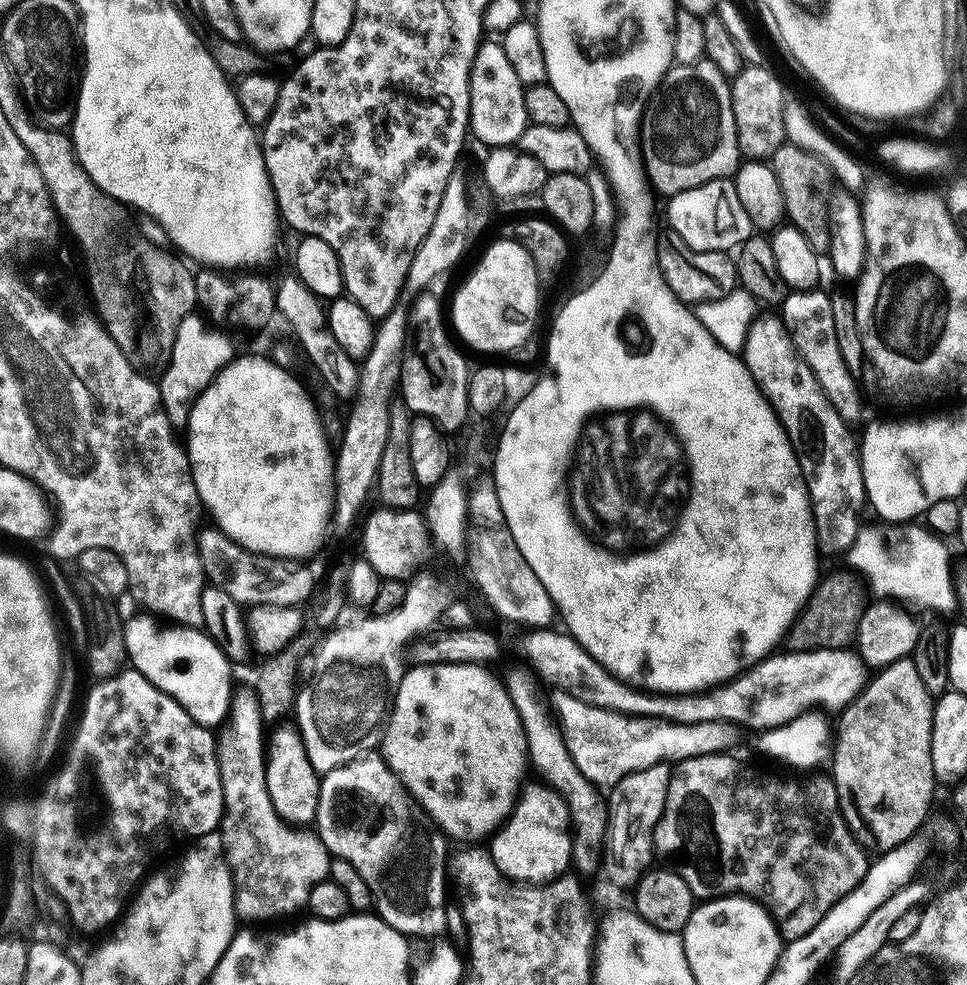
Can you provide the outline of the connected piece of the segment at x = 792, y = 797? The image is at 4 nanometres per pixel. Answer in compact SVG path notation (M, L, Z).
M732 754L686 758L672 768L670 786L666 790L666 806L662 810L662 818L658 822L658 826L654 830L654 842L656 843L655 851L659 855L661 852L668 859L665 861L676 869L676 873L686 882L686 886L690 886L692 895L697 901L714 900L717 896L733 894L751 896L753 900L759 900L771 912L777 928L780 929L781 937L785 941L797 940L802 938L802 934L814 930L814 926L818 926L818 922L822 922L826 913L842 898L846 898L846 894L850 894L850 890L854 890L854 886L858 886L858 882L862 882L870 863L870 856L864 845L859 844L856 841L856 835L848 829L844 815L840 812L836 783L827 775L816 776L813 780L779 780L776 776L759 776L754 769L739 764Z

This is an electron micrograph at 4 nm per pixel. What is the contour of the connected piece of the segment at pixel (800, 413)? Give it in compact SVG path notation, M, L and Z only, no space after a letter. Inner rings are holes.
M779 315L753 321L742 349L742 359L755 378L756 387L763 392L772 409L776 411L780 425L784 427L784 433L788 435L788 440L796 452L800 474L804 477L804 485L808 487L808 502L812 506L812 526L816 535L817 553L821 557L843 557L852 549L854 538L862 526L860 511L865 511L866 508L860 449L857 437L852 437L852 432L848 429L851 428L849 421L840 417L838 410L834 410L834 406L826 398L822 386L818 386L818 378L814 378L804 359L793 348L792 339L788 337L788 331L784 329L783 319Z

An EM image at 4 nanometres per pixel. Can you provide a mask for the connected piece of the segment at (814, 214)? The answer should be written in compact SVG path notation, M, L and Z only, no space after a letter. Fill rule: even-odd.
M785 142L774 150L770 157L774 178L778 180L778 190L782 192L784 215L791 227L797 228L810 242L818 254L827 253L832 241L832 193L833 177L829 167L814 153L808 153L801 146Z

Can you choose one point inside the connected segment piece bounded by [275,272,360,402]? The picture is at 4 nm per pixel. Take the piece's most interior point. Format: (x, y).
(304, 312)

